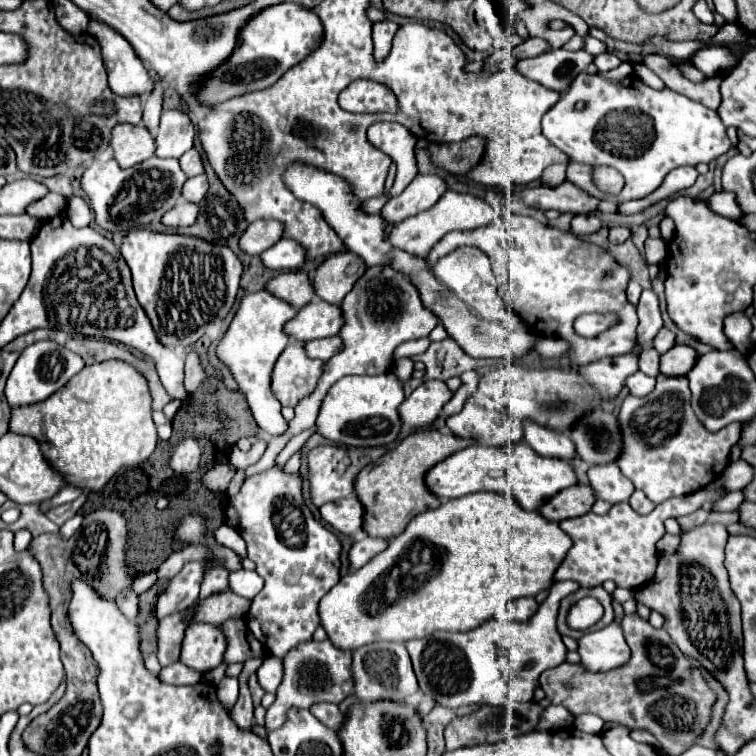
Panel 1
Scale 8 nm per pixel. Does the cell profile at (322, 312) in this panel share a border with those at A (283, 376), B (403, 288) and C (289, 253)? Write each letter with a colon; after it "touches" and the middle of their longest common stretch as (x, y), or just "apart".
A: touches (300, 340)
B: touches (343, 317)
C: apart

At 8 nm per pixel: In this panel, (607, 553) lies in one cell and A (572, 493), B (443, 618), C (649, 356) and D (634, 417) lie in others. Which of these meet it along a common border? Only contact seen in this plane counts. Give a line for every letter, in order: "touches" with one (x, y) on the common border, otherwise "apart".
A: touches (574, 517)
B: touches (567, 552)
C: apart
D: touches (678, 496)

